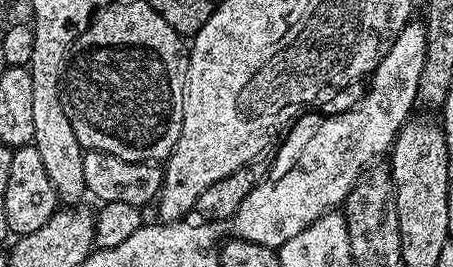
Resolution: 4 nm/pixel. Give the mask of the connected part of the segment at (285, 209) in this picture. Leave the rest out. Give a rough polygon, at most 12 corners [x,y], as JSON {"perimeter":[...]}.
{"perimeter":[[414,19],[357,105],[294,124],[232,236],[280,250],[344,202],[417,105]]}

